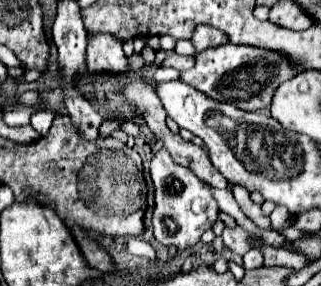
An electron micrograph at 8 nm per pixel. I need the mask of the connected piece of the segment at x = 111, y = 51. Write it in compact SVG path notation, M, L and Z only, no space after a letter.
M111 33L87 35L87 67L91 73L127 71L129 65L121 49L121 41Z

